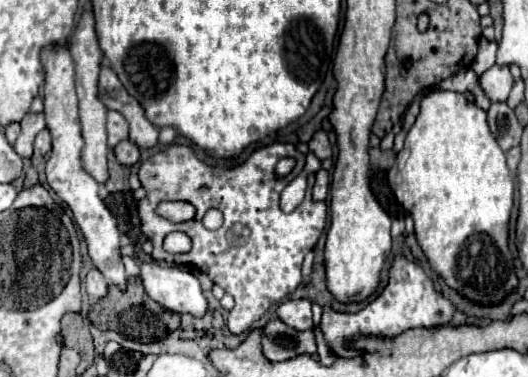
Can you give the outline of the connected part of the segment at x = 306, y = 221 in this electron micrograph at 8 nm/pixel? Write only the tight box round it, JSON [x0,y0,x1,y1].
[139,143,327,335]

